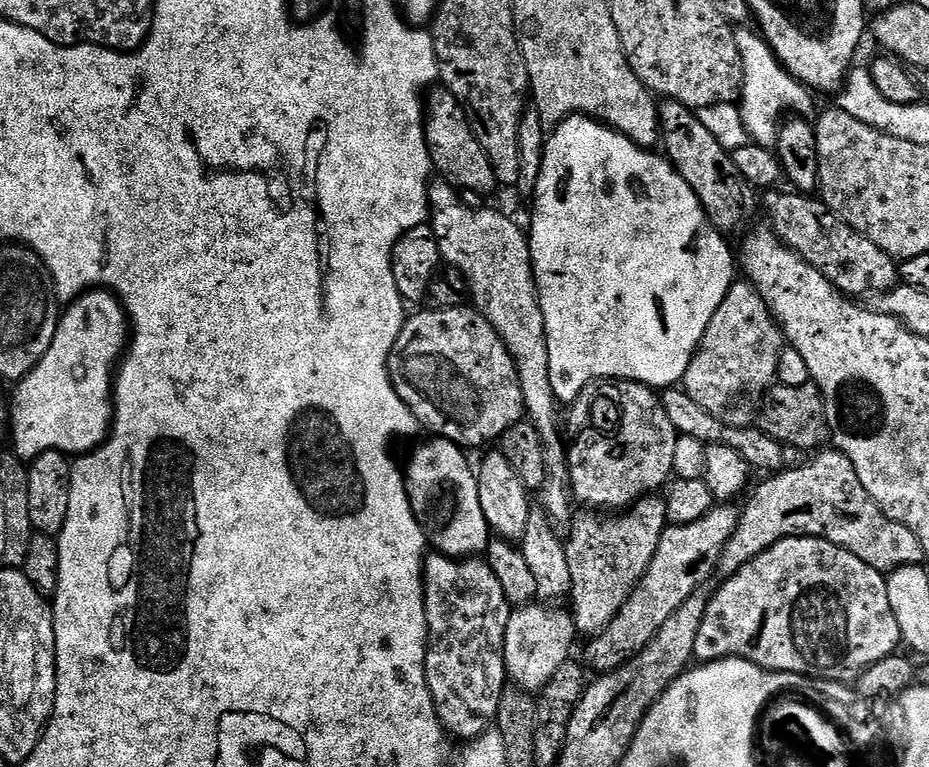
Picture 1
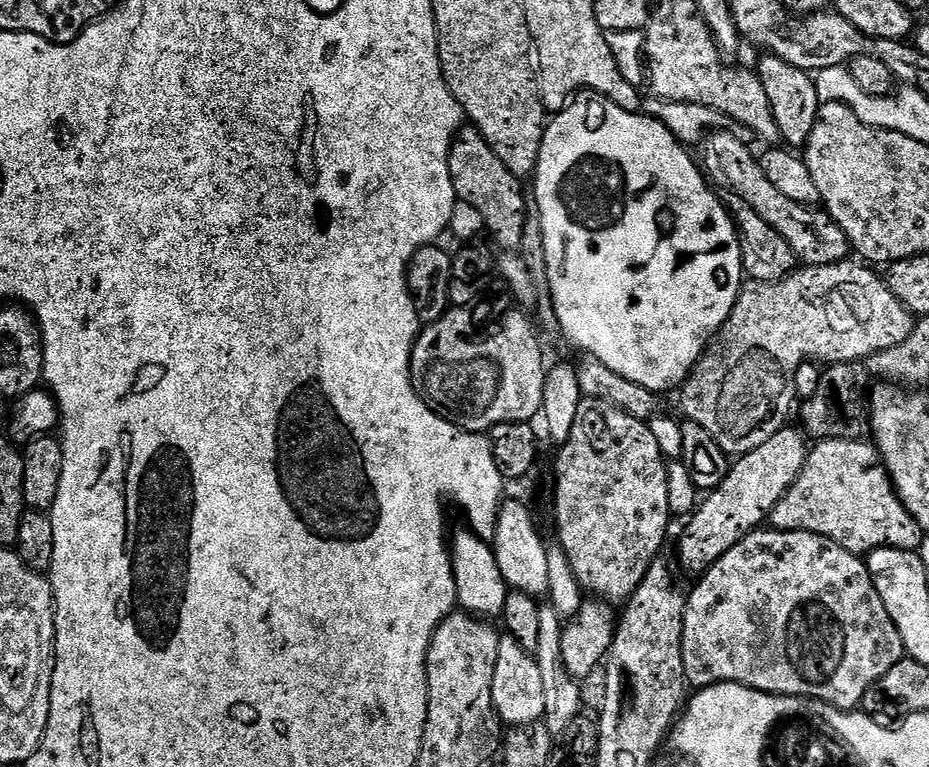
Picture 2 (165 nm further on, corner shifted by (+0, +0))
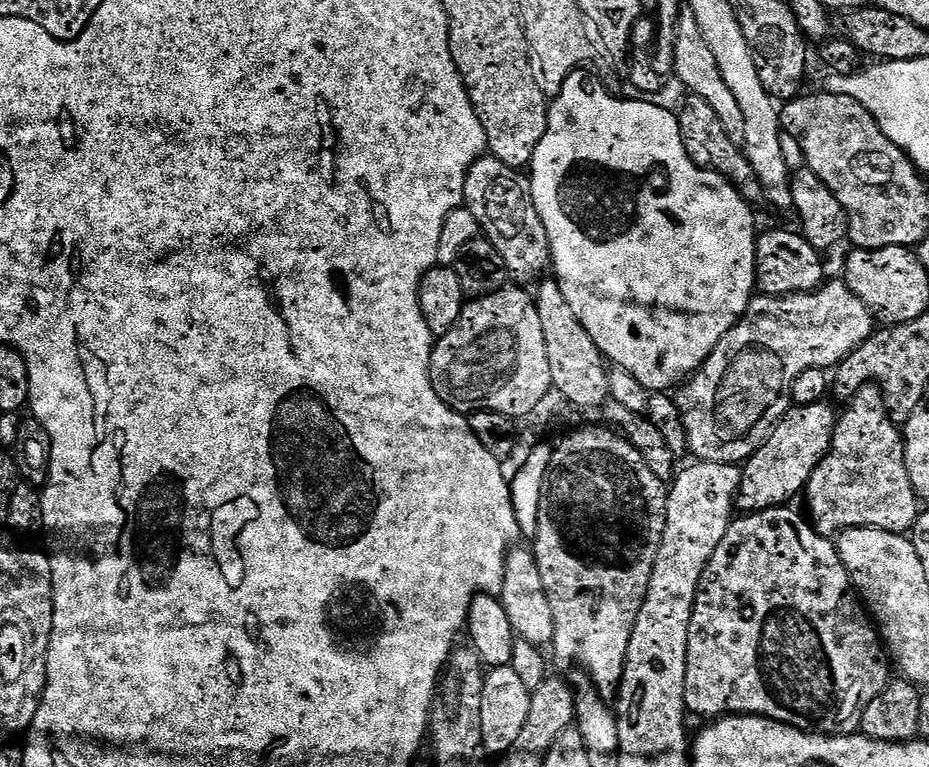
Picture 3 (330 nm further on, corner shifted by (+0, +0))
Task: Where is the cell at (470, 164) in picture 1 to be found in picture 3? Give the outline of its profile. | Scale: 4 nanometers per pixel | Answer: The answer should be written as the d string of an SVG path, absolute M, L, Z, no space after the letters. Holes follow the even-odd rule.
M485 154L470 166L466 174L464 204L478 218L481 233L492 243L494 250L502 254L509 277L517 285L539 285L545 279L552 263L550 242L546 238L546 226L538 218L538 210L532 201L532 185L527 175L506 166L497 156Z

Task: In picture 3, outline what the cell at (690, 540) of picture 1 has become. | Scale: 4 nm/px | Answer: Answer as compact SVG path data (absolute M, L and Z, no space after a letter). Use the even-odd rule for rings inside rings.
M828 402L789 408L759 450L744 461L735 507L744 514L761 512L787 505L799 492L801 495L807 489L820 460L832 448L837 419L837 409L832 409Z

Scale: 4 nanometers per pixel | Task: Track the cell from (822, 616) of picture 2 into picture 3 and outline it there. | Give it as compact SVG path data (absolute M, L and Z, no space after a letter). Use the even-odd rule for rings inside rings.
M792 506L750 512L733 519L722 542L718 542L718 550L714 550L701 576L696 604L693 606L693 617L690 618L689 645L686 646L685 706L691 715L712 716L708 718L765 716L767 720L777 720L803 732L815 732L822 736L851 736L859 729L866 706L874 702L874 698L889 684L889 661L886 659L885 645L875 623L853 589L852 580L839 550L829 537L820 535L811 523L801 516Z

